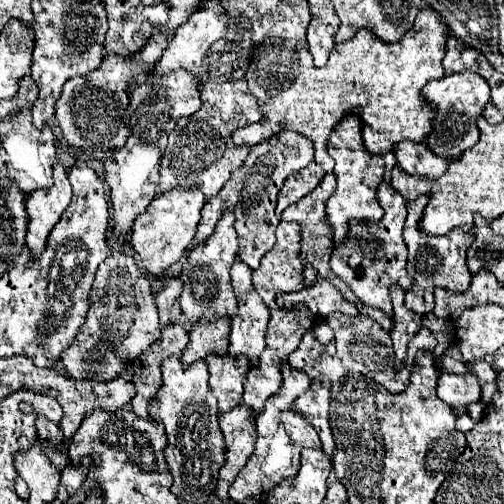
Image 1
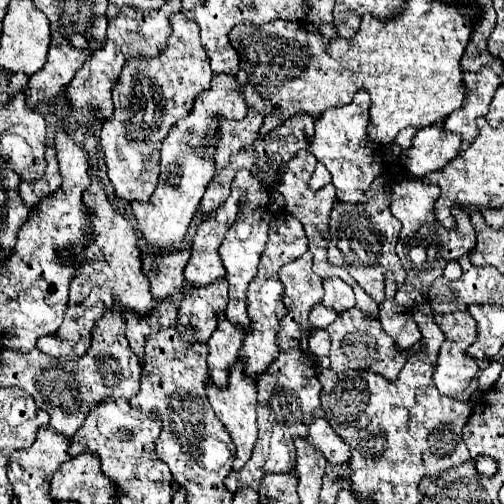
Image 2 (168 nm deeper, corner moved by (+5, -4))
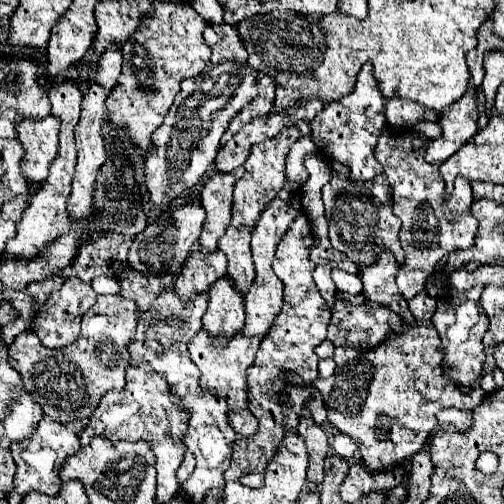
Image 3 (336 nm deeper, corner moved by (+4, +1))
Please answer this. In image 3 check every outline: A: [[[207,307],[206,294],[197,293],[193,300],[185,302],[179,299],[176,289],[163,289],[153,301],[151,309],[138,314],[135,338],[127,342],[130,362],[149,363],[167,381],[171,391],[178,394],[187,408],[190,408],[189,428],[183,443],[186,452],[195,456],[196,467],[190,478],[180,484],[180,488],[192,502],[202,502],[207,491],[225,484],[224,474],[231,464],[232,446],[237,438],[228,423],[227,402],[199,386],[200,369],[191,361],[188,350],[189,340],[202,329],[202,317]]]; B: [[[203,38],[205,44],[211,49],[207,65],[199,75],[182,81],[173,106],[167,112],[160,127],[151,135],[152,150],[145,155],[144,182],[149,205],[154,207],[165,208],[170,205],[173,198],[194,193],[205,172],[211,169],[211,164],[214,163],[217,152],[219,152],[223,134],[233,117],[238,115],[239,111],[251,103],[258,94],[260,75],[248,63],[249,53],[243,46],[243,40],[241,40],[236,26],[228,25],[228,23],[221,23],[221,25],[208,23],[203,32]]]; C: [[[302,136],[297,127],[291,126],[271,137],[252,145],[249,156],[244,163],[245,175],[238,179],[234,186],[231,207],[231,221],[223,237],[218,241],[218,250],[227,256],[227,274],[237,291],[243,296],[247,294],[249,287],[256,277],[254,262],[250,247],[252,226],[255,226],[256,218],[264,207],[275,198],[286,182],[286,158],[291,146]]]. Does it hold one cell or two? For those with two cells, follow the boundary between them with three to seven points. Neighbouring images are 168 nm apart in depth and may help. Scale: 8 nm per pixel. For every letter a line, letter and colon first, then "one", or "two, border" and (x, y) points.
A: one
B: one
C: one

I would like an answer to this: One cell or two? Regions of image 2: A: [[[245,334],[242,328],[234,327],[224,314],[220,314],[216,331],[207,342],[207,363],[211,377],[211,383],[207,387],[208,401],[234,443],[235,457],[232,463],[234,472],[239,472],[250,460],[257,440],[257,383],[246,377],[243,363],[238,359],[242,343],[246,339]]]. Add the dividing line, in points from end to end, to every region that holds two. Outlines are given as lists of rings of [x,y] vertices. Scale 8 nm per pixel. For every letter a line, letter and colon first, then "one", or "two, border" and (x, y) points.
A: two, border (238, 360), (230, 368), (227, 386), (223, 389), (211, 383)

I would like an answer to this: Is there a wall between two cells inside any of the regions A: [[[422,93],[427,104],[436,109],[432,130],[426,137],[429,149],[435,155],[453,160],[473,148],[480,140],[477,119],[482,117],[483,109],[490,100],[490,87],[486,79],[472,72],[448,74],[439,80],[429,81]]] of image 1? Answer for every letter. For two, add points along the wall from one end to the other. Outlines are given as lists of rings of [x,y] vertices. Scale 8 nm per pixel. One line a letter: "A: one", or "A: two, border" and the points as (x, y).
A: one

